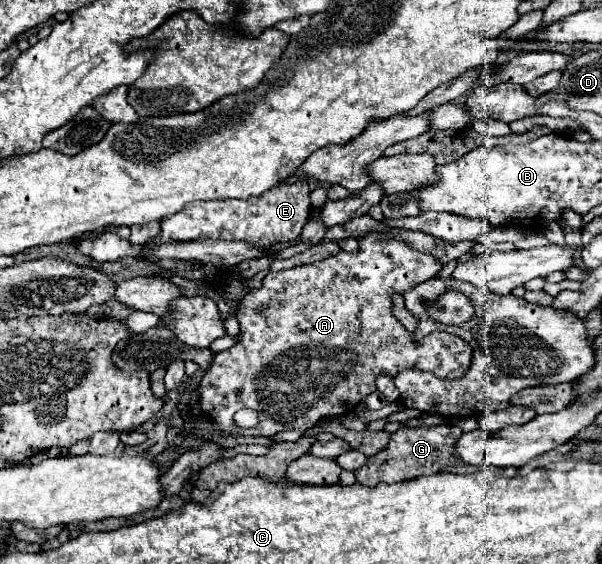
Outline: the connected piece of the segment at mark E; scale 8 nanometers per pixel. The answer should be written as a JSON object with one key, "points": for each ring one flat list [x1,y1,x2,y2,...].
{"points":[[297,182,295,186,277,184,271,190,247,200,191,202,179,214,165,216,161,220,161,232,155,236,153,244,189,242,189,240,205,240,205,238,243,240,243,242,251,242,253,246,295,242,307,222,309,212,311,212,311,204,309,204,307,182]]}

